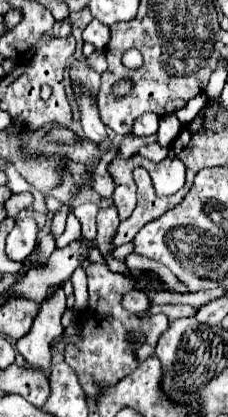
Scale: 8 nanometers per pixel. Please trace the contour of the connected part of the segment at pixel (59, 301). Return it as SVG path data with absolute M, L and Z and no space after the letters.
M57 287L55 295L41 305L41 311L35 317L31 331L17 341L17 351L25 357L27 365L33 369L39 369L47 379L51 375L51 341L63 333L63 325L61 325L63 313L65 313L65 293L61 287Z

